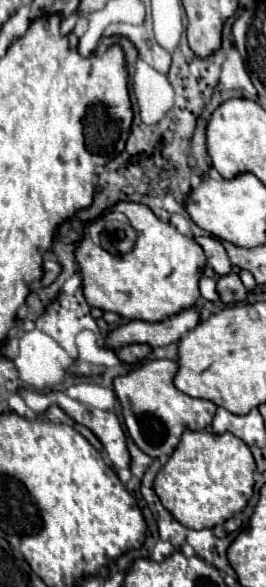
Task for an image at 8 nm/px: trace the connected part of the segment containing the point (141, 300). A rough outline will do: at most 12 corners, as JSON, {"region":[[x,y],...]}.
{"region":[[147,206],[113,256],[77,248],[89,306],[161,322],[199,300],[203,248]]}

